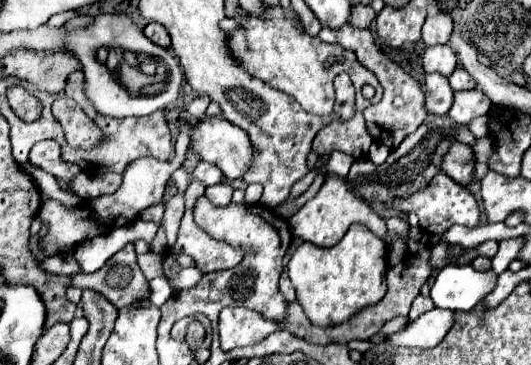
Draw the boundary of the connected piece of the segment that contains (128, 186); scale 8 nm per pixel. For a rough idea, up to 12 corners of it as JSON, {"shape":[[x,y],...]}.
{"shape":[[190,125],[180,128],[173,161],[133,161],[113,195],[77,209],[45,201],[47,255],[127,225],[163,201],[185,161]]}

